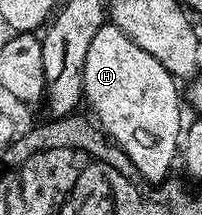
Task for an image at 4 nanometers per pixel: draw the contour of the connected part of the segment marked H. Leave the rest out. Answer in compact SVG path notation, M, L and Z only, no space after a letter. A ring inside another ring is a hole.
M107 23L96 31L92 43L88 43L88 59L84 59L84 91L85 104L90 104L89 112L99 129L132 159L136 171L144 180L161 183L171 176L170 168L176 165L180 153L180 138L184 132L182 121L182 101L178 98L179 82L148 51L136 47L124 31L120 31L112 23Z

